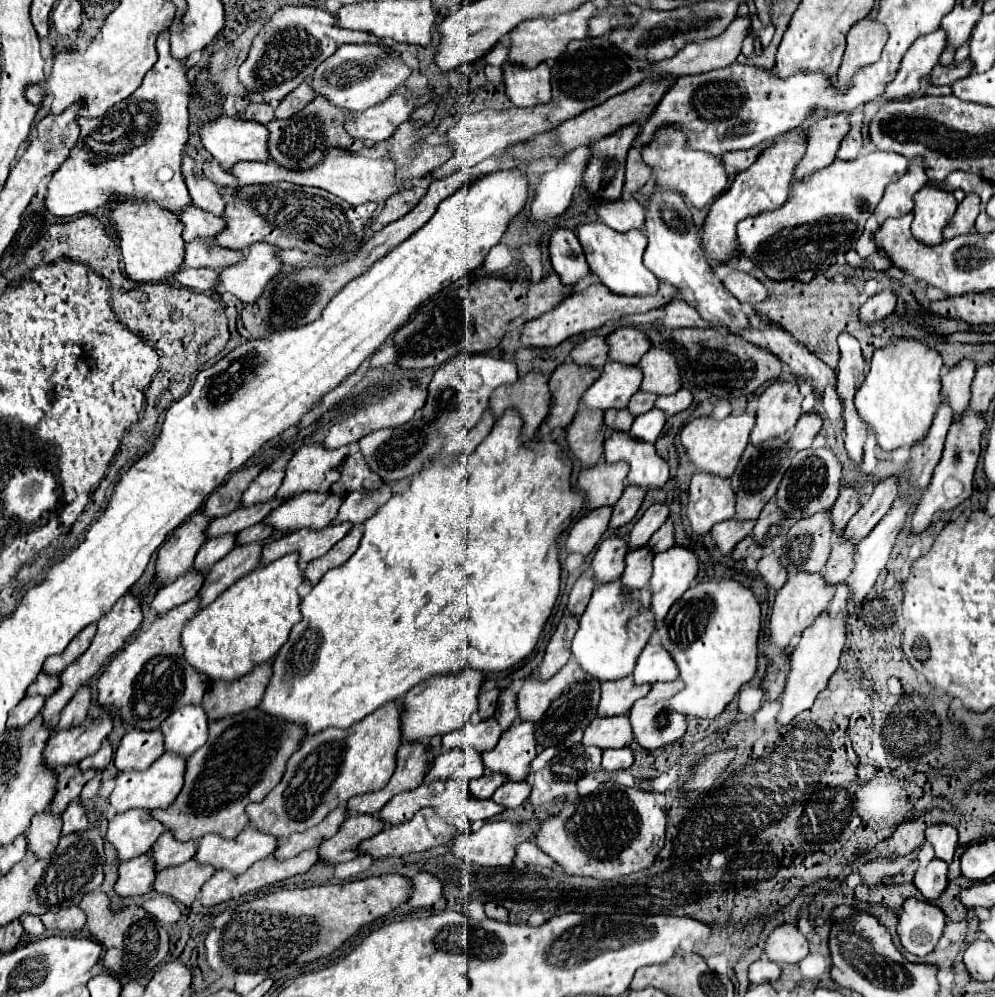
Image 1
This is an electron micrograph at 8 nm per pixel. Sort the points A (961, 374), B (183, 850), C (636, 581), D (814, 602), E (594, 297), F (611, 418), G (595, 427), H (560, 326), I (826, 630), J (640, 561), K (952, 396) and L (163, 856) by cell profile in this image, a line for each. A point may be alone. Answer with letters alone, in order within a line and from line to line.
A K
B L
C J
D
E H
F
G
I

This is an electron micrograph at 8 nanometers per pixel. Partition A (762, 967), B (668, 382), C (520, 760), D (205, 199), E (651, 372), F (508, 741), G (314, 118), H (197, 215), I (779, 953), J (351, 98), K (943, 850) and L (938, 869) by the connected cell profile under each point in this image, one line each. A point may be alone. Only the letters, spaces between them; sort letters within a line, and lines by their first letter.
A
B E
C F
D
G
H
I
J
K
L

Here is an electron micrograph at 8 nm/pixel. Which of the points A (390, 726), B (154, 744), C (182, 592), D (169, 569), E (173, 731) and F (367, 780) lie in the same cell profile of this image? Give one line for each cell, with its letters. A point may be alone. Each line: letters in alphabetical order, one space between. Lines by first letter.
A F
B
C
D
E

